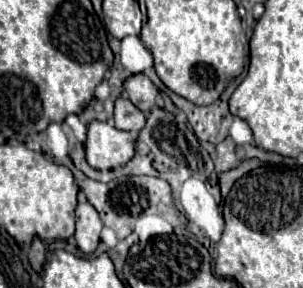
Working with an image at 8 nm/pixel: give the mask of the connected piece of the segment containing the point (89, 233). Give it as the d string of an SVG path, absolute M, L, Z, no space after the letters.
M78 203L76 207L76 243L82 253L92 253L100 243L100 231L102 221L98 217L98 211L88 203Z

